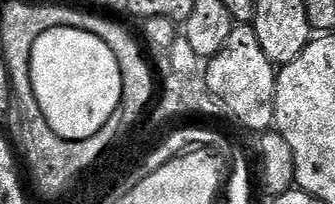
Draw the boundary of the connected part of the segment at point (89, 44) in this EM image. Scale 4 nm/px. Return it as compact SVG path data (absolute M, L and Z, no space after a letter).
M56 28L39 34L39 42L31 48L27 84L32 99L37 99L36 111L64 140L86 140L99 134L122 107L121 71L115 54L107 42L83 30Z

